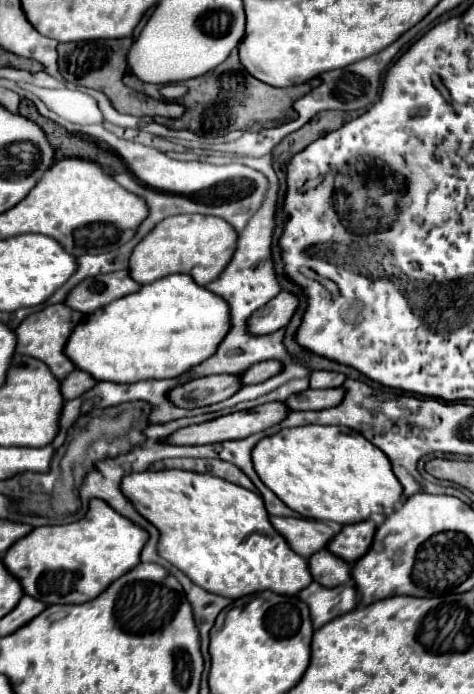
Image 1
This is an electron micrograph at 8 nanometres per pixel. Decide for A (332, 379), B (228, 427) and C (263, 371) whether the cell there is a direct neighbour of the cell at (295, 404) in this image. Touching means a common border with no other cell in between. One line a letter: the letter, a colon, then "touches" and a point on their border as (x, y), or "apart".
A: touches (325, 388)
B: touches (287, 406)
C: apart

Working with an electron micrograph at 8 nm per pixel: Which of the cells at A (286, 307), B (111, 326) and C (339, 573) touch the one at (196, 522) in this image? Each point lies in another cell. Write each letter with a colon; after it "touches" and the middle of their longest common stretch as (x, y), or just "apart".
A: apart
B: apart
C: touches (309, 570)

